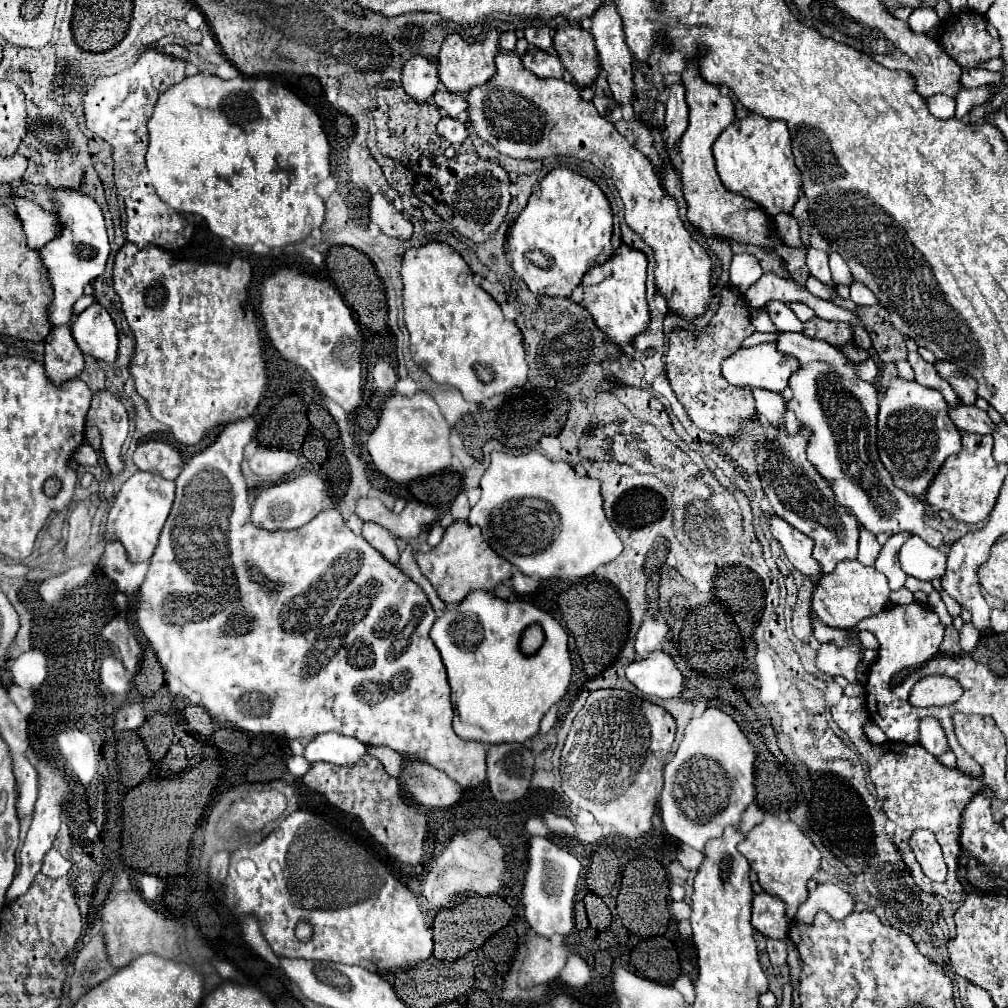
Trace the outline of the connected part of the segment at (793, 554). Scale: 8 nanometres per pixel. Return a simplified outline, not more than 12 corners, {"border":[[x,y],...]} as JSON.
{"border":[[771,518],[771,532],[785,550],[789,562],[821,580],[823,570],[811,556],[813,540]]}

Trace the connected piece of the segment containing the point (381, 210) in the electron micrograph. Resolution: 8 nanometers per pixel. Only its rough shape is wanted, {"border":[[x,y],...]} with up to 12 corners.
{"border":[[383,194],[369,216],[387,236],[409,240],[413,224]]}

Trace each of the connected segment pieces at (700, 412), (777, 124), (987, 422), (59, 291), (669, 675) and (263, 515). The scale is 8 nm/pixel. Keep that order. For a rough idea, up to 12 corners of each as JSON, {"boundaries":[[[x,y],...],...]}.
{"boundaries":[[[723,286],[701,332],[677,326],[669,384],[701,430],[737,440],[753,392],[721,362],[753,332],[741,292]],[[749,114],[713,156],[725,188],[769,216],[801,192],[785,122]],[[959,404],[949,412],[959,430],[993,434],[995,424],[977,406]],[[77,188],[51,192],[61,230],[39,250],[51,326],[71,322],[103,274],[103,212]],[[657,650],[627,666],[645,696],[679,698],[685,682],[673,658]],[[309,472],[265,488],[251,522],[291,530],[323,510],[325,482]]]}

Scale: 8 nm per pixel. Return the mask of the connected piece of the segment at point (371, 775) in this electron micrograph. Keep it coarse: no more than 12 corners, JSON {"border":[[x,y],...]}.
{"border":[[379,760],[313,762],[301,778],[403,864],[427,818]]}

